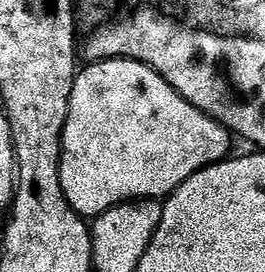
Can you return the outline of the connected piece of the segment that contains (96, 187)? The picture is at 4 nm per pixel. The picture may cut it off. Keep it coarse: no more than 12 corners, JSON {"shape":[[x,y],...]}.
{"shape":[[148,65],[74,78],[60,185],[83,217],[231,154]]}

